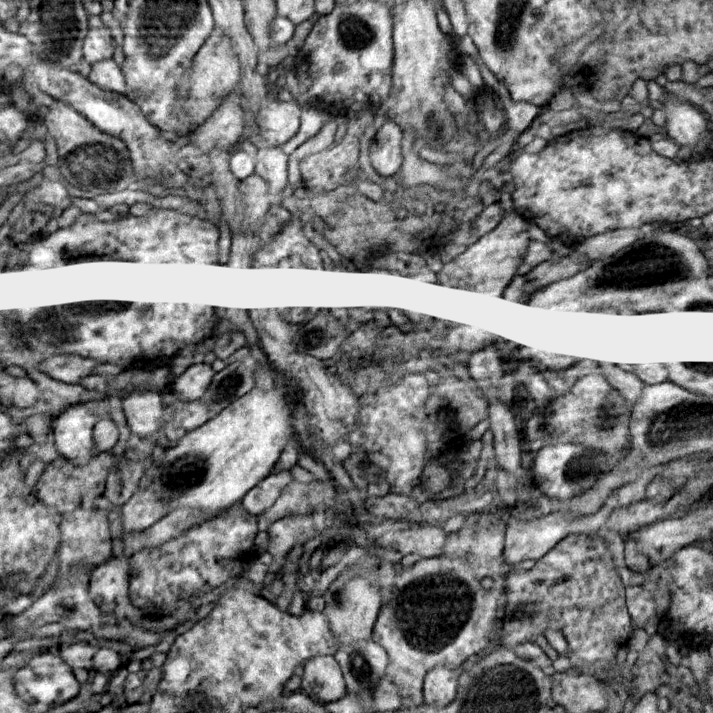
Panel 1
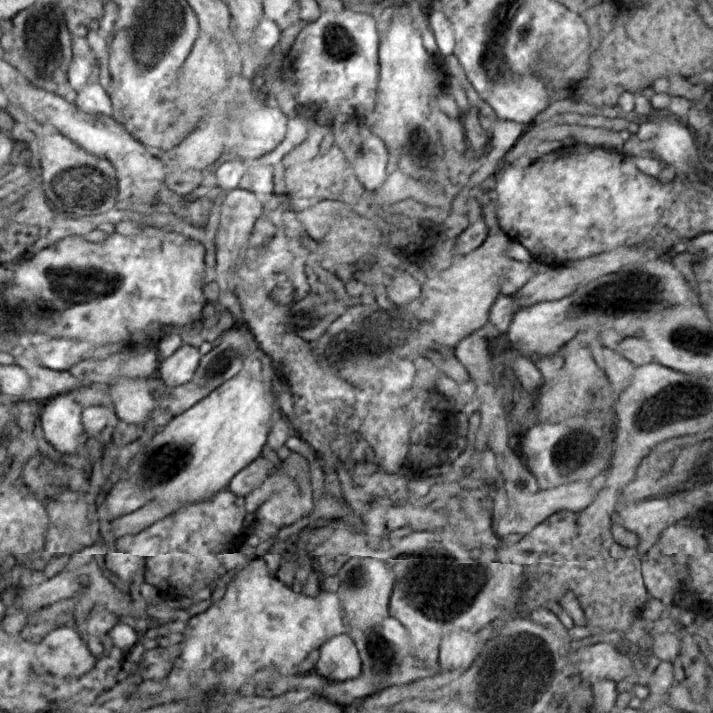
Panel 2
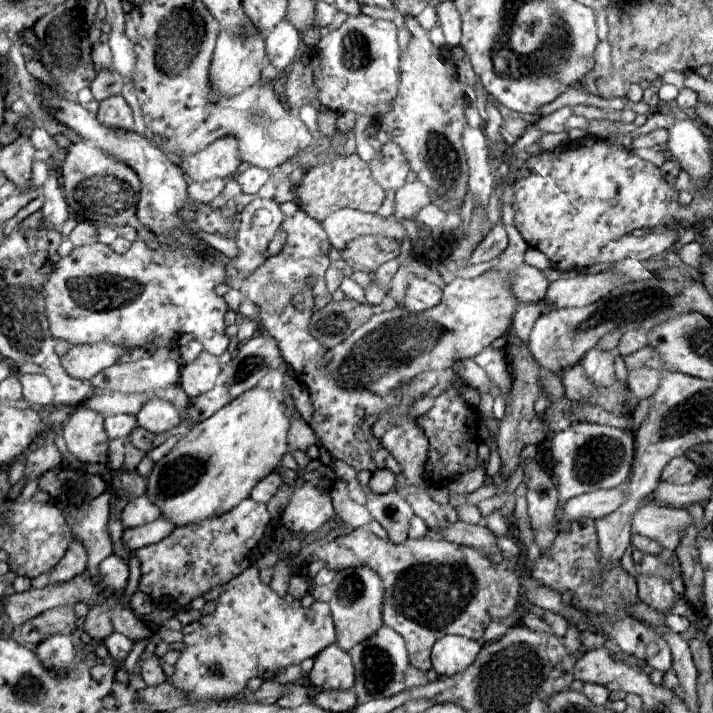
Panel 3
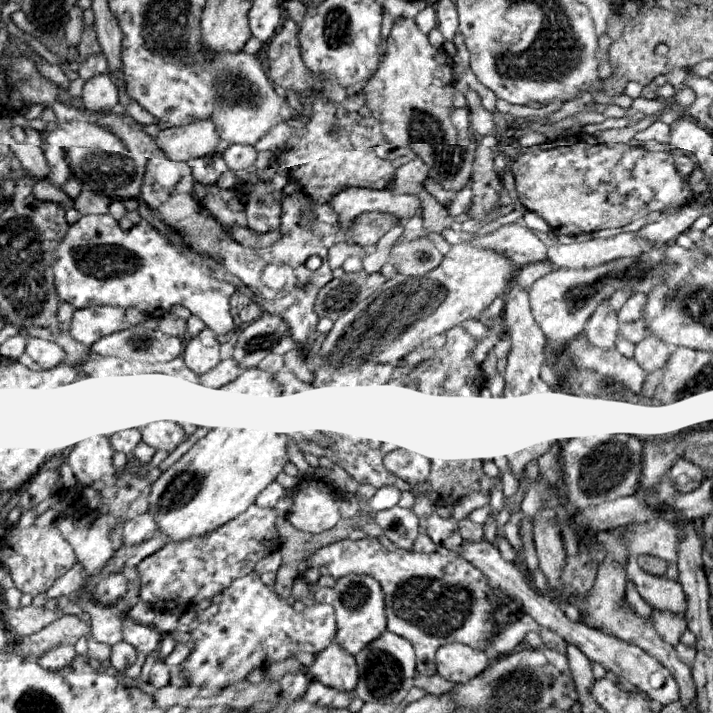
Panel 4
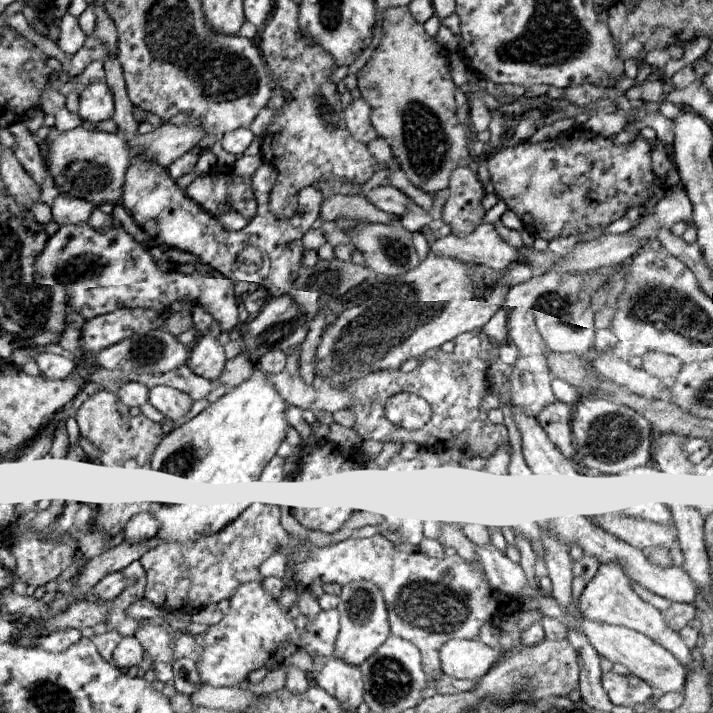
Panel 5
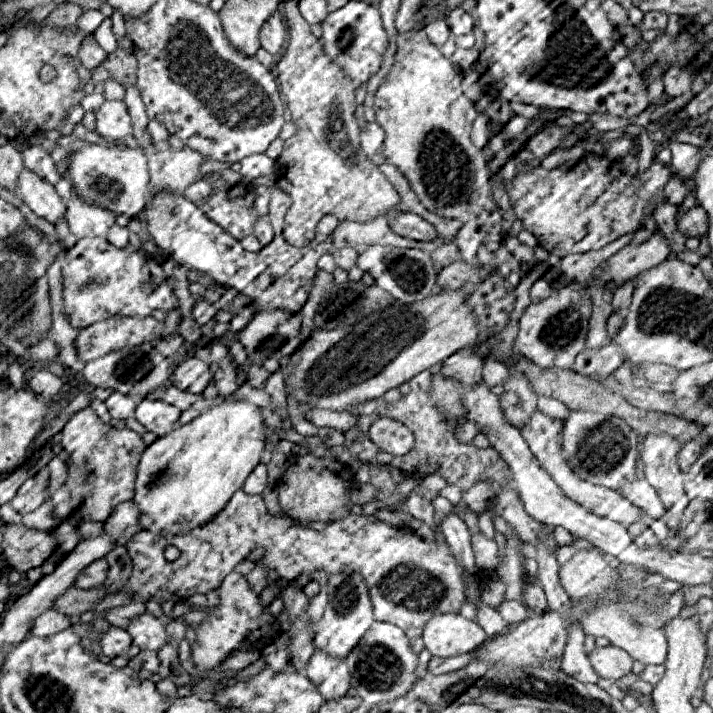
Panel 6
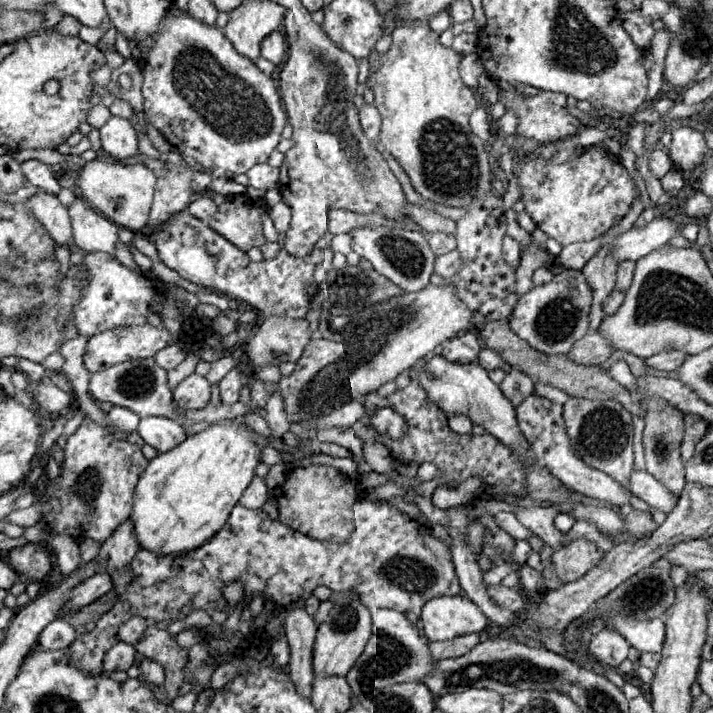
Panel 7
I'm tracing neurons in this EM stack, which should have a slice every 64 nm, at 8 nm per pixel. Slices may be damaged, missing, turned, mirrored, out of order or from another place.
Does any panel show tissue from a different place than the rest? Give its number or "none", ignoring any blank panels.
none

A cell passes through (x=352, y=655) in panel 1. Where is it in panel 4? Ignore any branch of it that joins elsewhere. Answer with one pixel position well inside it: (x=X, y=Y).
(x=388, y=668)

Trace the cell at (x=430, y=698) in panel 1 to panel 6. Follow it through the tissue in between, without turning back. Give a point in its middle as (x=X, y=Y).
(x=447, y=635)

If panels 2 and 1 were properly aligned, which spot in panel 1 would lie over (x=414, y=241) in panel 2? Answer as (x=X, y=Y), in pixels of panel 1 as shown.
(x=429, y=227)

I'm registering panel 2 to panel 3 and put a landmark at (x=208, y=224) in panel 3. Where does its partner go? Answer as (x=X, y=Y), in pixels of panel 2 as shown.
(x=187, y=216)

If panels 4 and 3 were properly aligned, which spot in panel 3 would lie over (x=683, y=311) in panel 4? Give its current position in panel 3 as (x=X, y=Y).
(x=681, y=341)

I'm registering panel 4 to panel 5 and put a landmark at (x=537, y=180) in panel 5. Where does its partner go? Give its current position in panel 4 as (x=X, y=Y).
(x=561, y=182)

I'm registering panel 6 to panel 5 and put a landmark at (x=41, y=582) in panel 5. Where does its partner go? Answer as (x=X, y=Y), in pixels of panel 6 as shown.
(x=26, y=569)

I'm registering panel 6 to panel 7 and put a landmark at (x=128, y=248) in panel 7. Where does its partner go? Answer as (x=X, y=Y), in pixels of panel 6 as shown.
(x=126, y=235)

